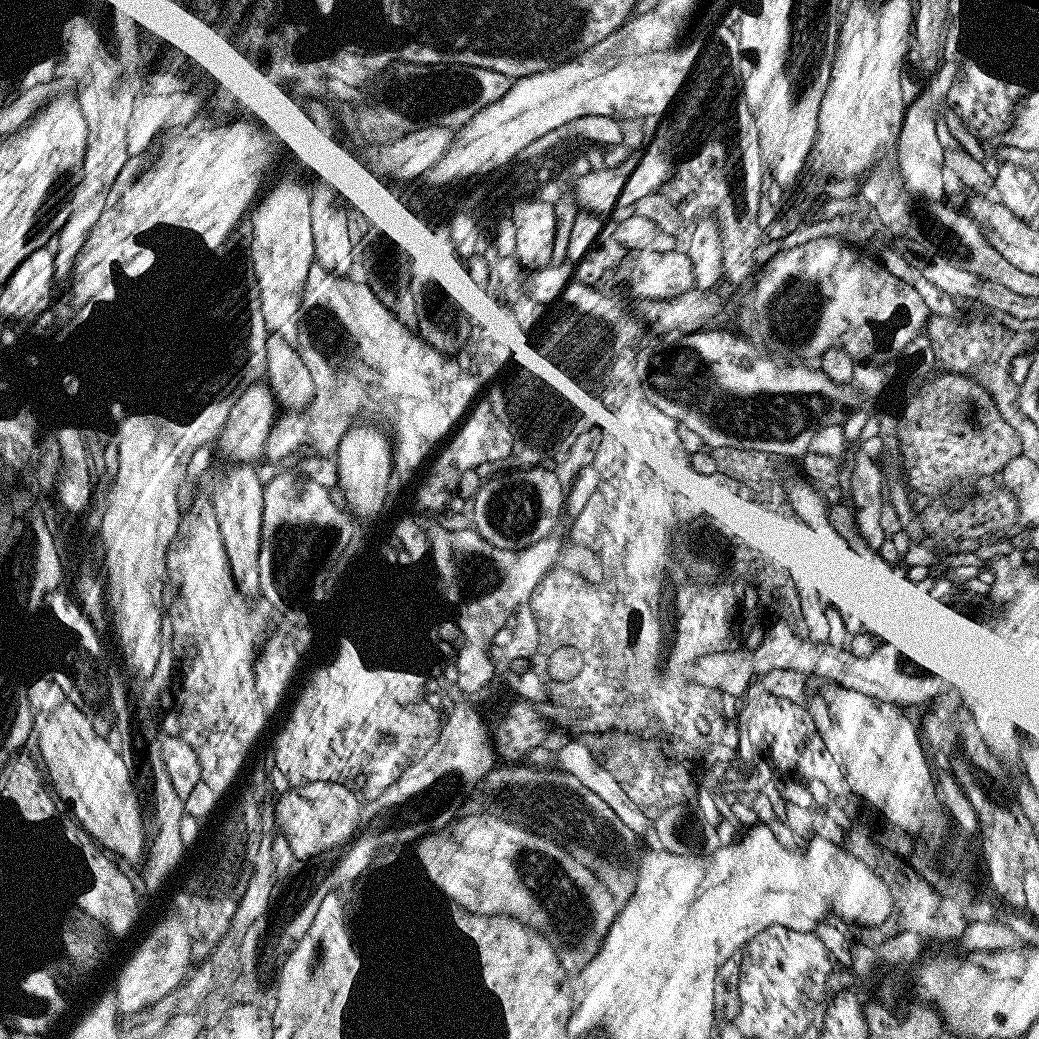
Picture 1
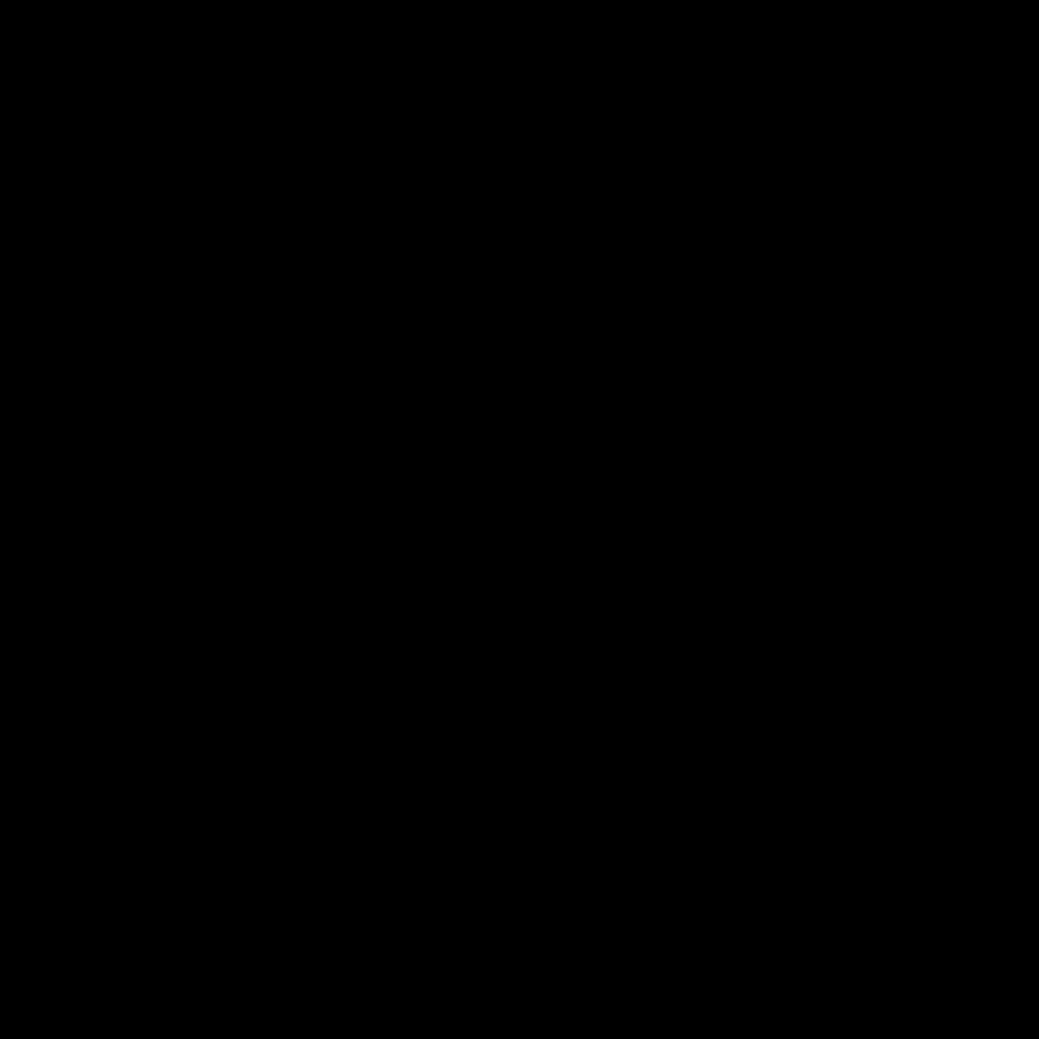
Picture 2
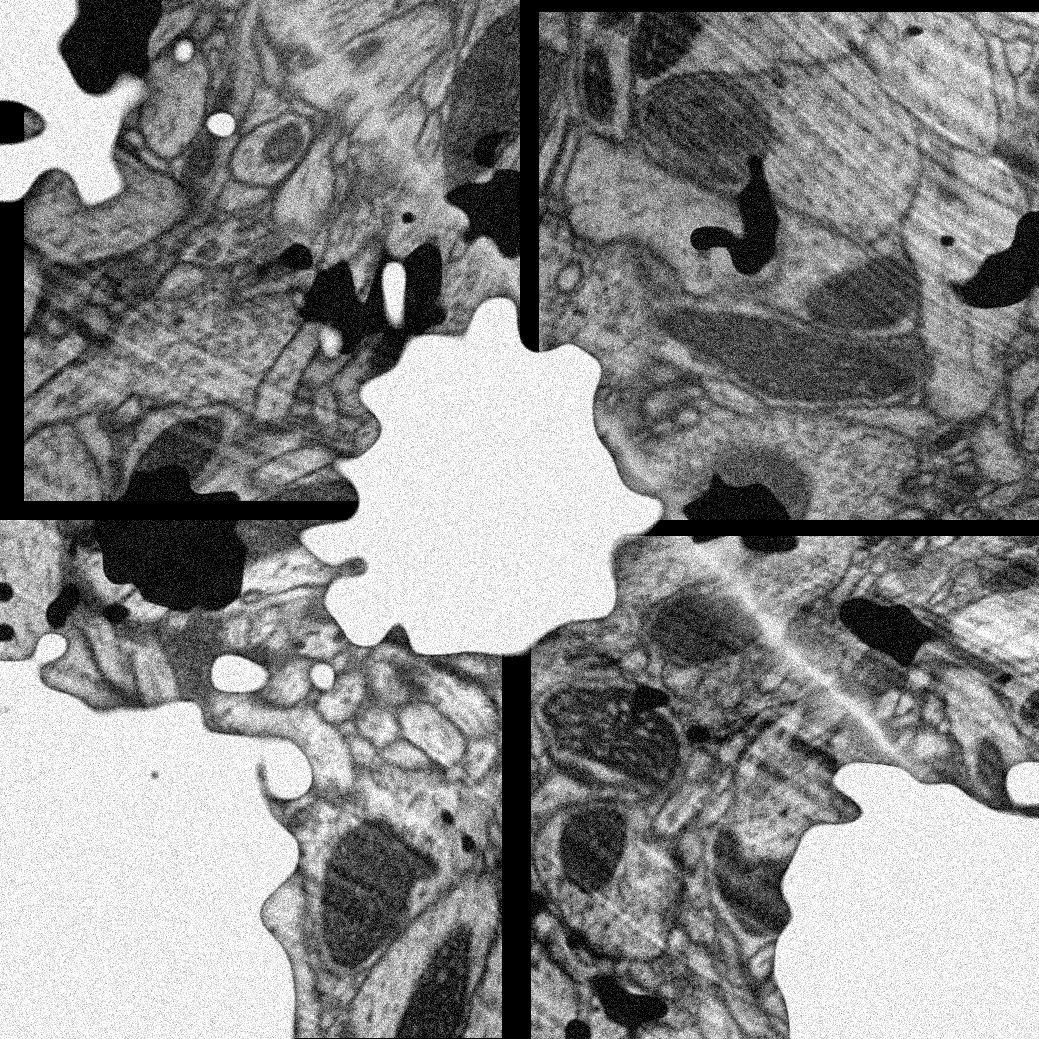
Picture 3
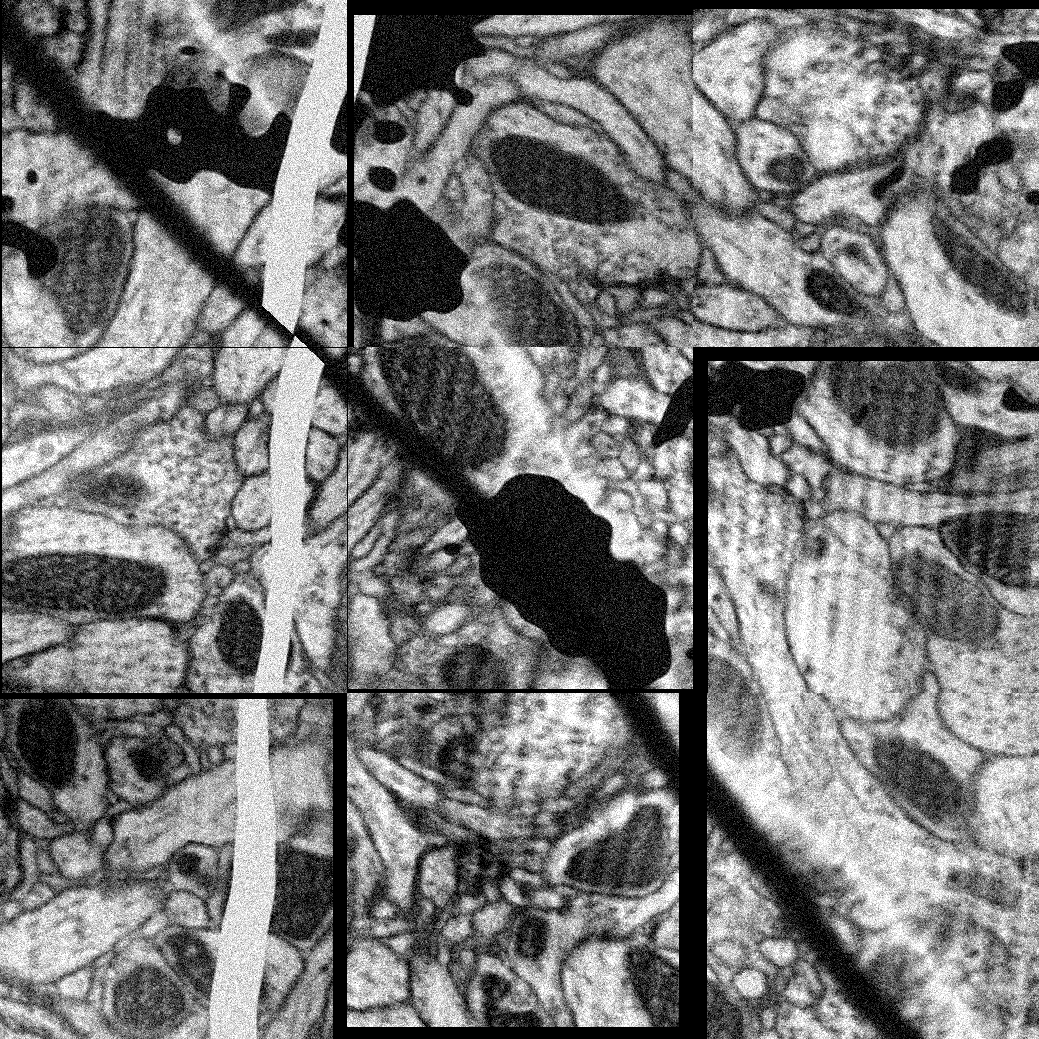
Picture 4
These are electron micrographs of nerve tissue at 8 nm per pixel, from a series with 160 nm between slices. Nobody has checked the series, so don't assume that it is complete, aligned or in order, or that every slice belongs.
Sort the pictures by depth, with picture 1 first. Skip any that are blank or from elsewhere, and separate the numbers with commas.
1, 3, 4

